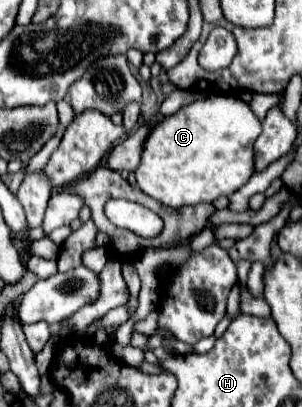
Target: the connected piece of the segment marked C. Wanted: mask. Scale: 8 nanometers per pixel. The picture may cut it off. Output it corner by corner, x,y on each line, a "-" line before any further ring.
210,95
194,101
154,125
144,143
142,163
136,169
138,187
174,209
232,195
254,175
252,143
260,129
262,121
240,97

